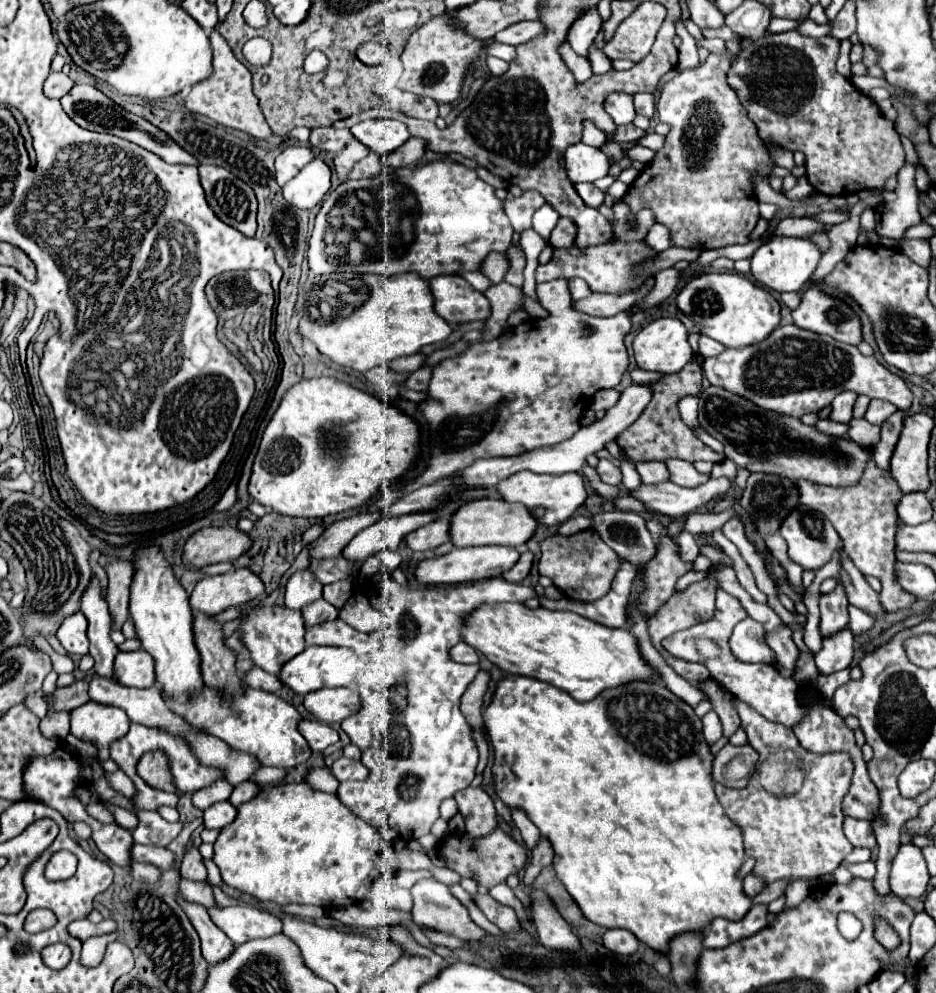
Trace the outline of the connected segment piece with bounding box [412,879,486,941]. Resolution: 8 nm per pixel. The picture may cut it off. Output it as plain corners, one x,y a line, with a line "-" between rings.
422,879
412,887
412,897
414,897
414,907
412,907
414,923
418,923
420,927
432,927
436,931
446,931
446,933
452,933
464,941
478,941
486,935
486,931
480,929
470,919
468,909
450,893
448,885
436,881
436,879

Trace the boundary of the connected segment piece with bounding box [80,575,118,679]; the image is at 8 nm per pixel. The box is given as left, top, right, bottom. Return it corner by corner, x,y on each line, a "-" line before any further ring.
96,575
88,583
88,591
80,599
80,613
88,619
88,639
90,639
90,655
94,659
94,671
100,677
112,679
112,661
118,653
118,647
110,639
112,617
108,613
108,605
102,597
102,587

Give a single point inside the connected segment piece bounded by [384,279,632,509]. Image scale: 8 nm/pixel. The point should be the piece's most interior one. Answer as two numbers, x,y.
526,389

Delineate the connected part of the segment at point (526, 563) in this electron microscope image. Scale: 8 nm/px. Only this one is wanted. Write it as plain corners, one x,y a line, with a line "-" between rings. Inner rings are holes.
528,551
524,555
520,555
518,563
508,571
508,573
502,573
502,579
508,581
508,583
520,583
528,573
530,573
530,567
532,567
532,559
534,555

